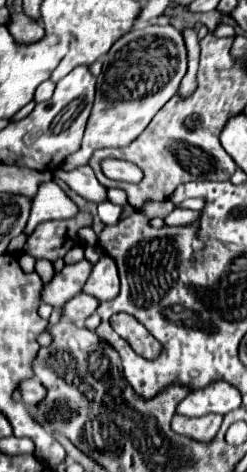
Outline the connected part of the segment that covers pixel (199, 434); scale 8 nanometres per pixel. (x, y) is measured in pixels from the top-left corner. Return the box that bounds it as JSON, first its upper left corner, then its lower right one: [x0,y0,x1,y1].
[171,414,222,441]

